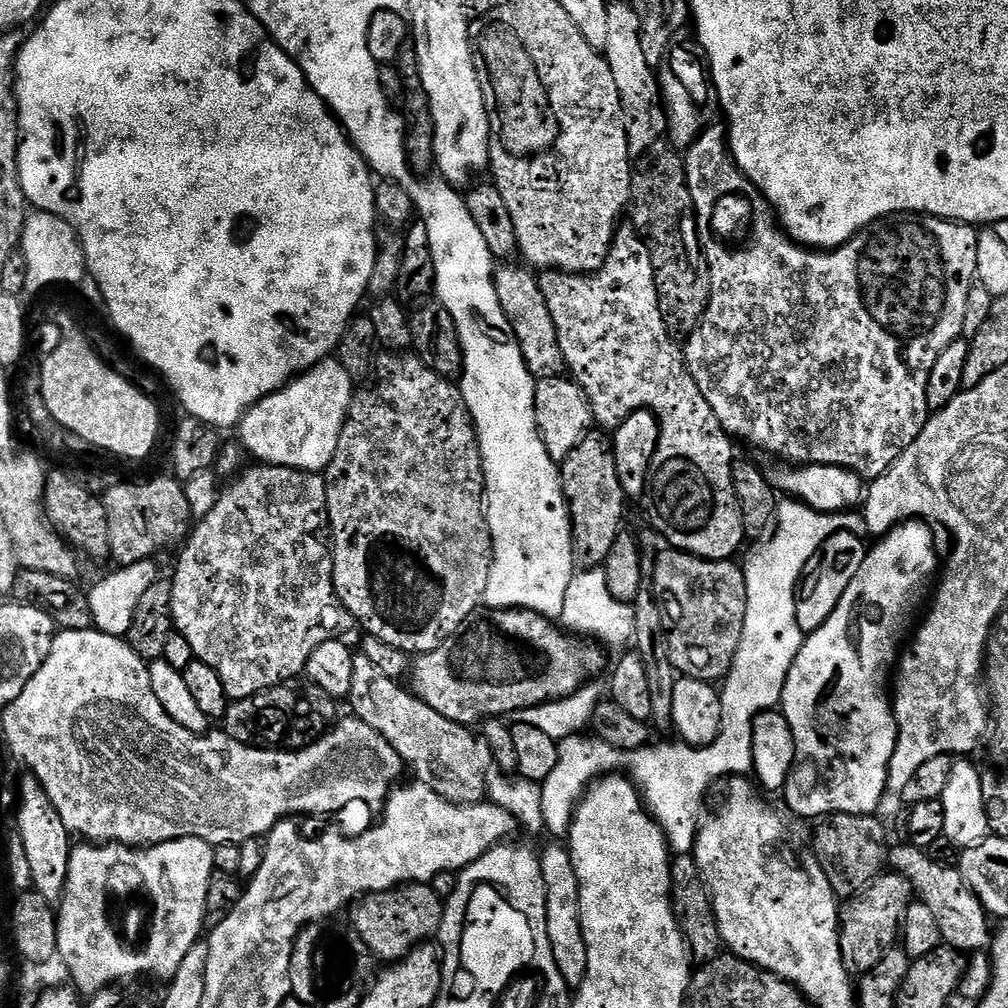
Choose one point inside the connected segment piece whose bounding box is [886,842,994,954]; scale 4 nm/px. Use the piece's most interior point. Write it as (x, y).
(963, 922)

